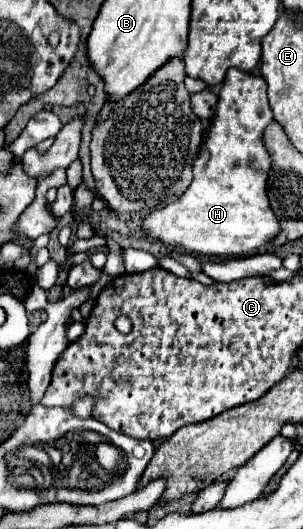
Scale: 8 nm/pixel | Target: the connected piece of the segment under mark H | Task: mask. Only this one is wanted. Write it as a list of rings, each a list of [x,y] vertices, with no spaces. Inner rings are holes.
[[[229,68],[203,152],[193,164],[193,182],[175,202],[143,218],[143,238],[175,248],[181,246],[197,254],[197,258],[241,258],[255,254],[279,236],[281,220],[269,208],[267,198],[267,178],[273,160],[261,140],[271,120],[265,80]]]

